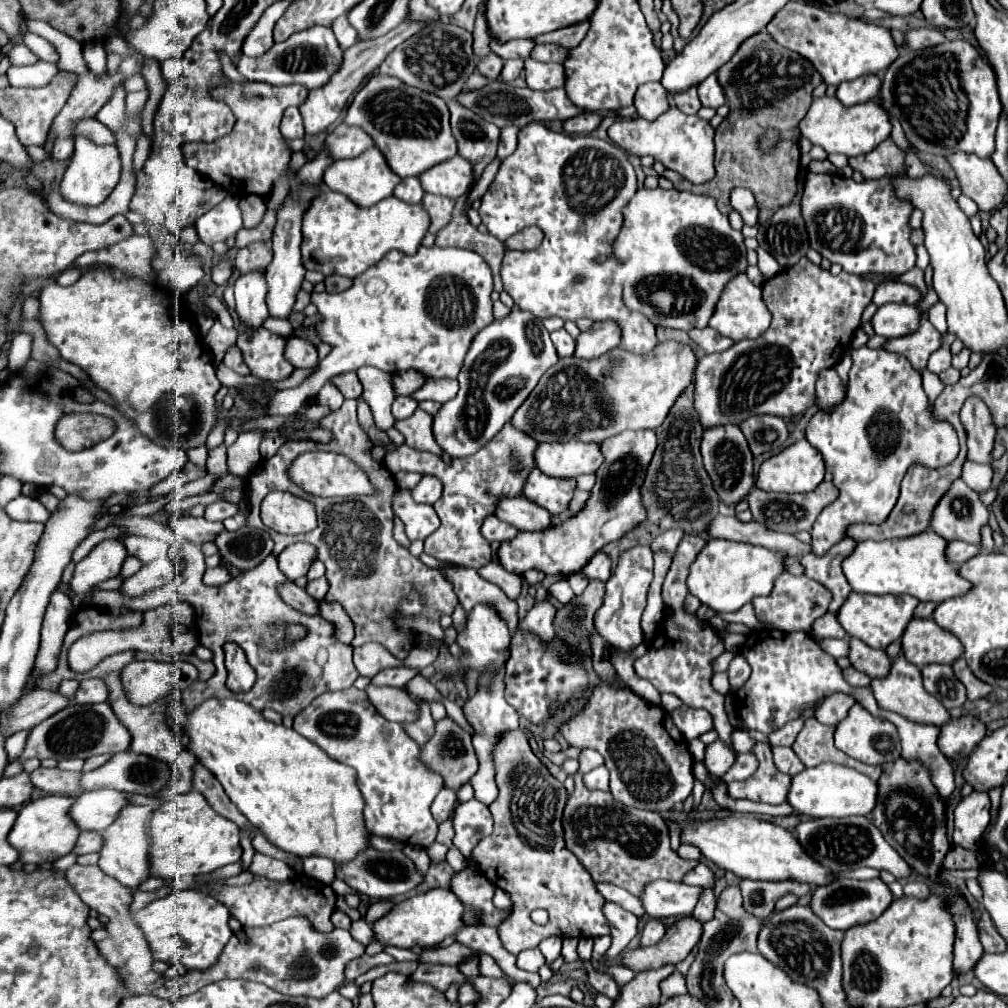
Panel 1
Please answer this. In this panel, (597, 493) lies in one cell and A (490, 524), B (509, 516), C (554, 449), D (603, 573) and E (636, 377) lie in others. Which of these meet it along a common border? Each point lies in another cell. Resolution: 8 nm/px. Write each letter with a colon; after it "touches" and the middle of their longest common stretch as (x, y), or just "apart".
A: touches (510, 538)
B: touches (535, 529)
C: touches (603, 457)
D: touches (590, 558)
E: touches (625, 431)

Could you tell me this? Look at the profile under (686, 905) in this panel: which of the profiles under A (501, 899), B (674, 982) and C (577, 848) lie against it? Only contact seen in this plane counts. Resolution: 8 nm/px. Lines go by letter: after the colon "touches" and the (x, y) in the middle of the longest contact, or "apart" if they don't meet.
A: apart
B: apart
C: touches (657, 879)

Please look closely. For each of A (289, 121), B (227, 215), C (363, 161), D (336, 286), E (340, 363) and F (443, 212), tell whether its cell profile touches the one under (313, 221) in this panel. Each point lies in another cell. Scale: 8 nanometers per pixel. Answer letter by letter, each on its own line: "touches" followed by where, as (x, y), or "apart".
A: apart
B: apart
C: touches (353, 200)
D: touches (340, 274)
E: touches (383, 256)
F: touches (428, 215)

